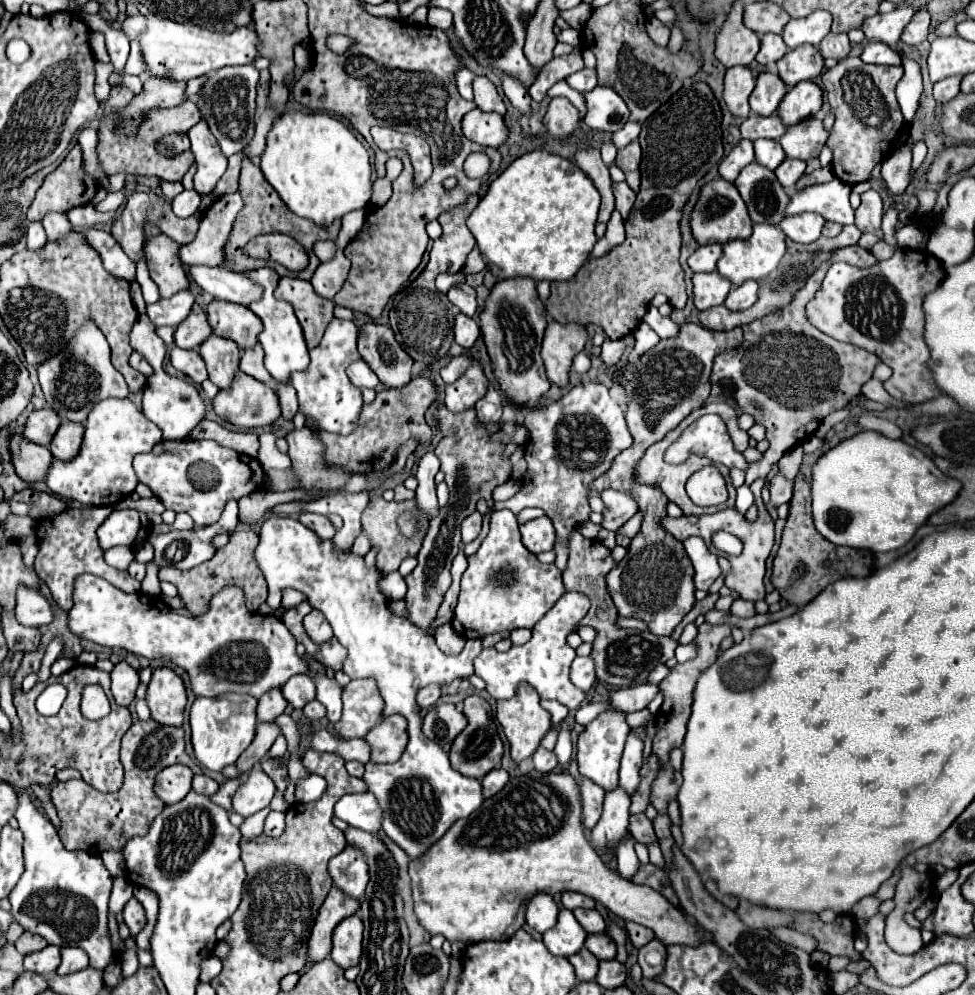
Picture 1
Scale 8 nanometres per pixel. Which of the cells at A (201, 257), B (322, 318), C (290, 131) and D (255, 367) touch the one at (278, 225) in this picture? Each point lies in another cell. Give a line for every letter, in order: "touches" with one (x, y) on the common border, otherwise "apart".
A: touches (232, 226)
B: touches (300, 278)
C: touches (289, 208)
D: apart

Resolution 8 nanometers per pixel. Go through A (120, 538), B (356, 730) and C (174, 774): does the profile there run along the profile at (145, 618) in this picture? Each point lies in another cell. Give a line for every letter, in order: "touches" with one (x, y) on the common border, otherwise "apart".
A: apart
B: touches (342, 706)
C: apart

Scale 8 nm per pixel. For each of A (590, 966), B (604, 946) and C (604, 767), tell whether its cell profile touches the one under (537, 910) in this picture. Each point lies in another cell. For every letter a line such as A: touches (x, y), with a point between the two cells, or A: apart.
A: apart
B: apart
C: apart

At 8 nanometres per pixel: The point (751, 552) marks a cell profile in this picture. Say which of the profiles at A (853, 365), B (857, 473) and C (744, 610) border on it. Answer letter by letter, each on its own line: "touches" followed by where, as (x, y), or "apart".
A: touches (757, 478)
B: apart
C: touches (746, 600)

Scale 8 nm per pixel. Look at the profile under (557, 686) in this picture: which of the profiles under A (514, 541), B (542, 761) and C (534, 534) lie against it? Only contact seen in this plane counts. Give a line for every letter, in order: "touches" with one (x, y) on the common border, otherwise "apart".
A: touches (547, 611)
B: apart
C: apart

